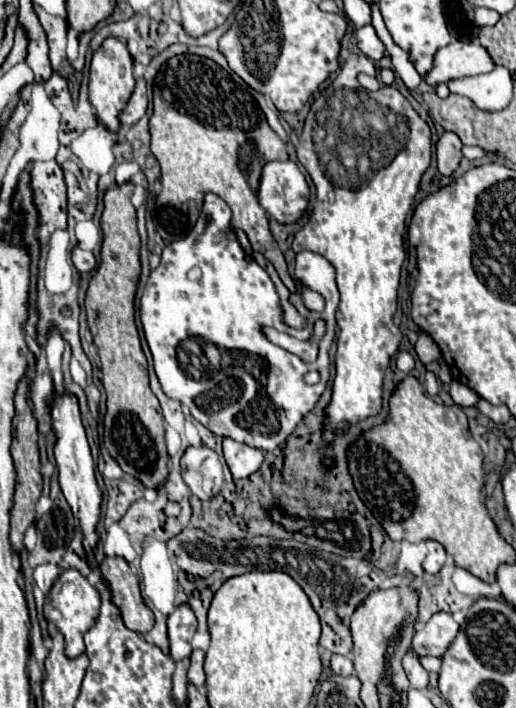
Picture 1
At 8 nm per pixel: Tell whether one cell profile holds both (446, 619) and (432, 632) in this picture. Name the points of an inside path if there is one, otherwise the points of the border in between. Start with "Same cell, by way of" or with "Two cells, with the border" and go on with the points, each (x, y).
Same cell, by way of (432, 623)

